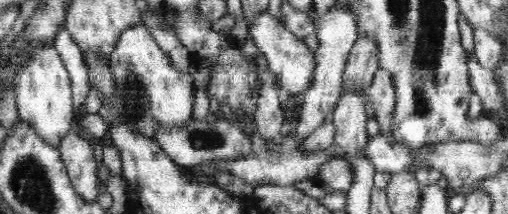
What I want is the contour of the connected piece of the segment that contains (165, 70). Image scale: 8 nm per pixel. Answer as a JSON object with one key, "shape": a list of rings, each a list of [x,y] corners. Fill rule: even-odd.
{"shape":[[[146,26],[127,27],[126,31],[120,34],[119,42],[116,43],[109,59],[114,92],[103,102],[98,111],[108,125],[130,126],[134,132],[147,138],[154,138],[155,131],[160,126],[164,126],[164,129],[175,129],[187,126],[192,121],[192,102],[195,92],[192,76],[188,72],[179,71],[179,68],[171,63],[171,59],[167,58],[167,52],[159,47]]]}

